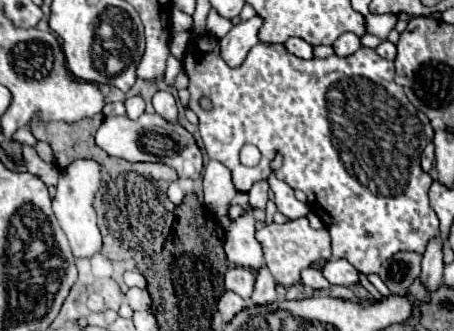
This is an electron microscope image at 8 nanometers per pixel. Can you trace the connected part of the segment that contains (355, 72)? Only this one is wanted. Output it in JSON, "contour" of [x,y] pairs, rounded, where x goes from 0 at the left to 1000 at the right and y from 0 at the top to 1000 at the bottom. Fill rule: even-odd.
{"contour":[[[445,109],[436,115],[419,151],[410,157],[405,181],[405,211],[419,236],[419,260],[414,260],[414,278],[419,278],[419,332],[436,350],[441,363],[441,411],[449,423],[449,447],[458,459],[458,471],[467,483],[480,483],[489,489],[507,526],[511,526],[511,550],[515,550],[515,568],[524,580],[546,580],[568,544],[586,544],[595,532],[595,483],[604,471],[604,459],[617,459],[626,471],[626,495],[621,508],[608,520],[608,538],[612,544],[626,544],[634,562],[643,568],[656,568],[665,574],[674,592],[678,592],[678,622],[683,634],[705,653],[705,665],[714,671],[714,683],[722,689],[727,701],[727,725],[731,725],[731,779],[744,785],[744,779],[758,779],[767,785],[771,798],[780,798],[797,828],[819,828],[819,822],[833,822],[833,810],[841,804],[841,792],[850,792],[859,773],[868,773],[868,761],[921,761],[921,767],[934,767],[938,755],[938,737],[965,713],[965,653],[960,640],[952,634],[947,610],[943,610],[943,574],[947,574],[947,556],[952,556],[952,532],[938,526],[925,502],[925,471],[930,471],[930,453],[938,447],[938,435],[952,423],[956,411],[956,393],[947,381],[947,363],[934,338],[925,338],[890,284],[885,260],[877,260],[868,248],[868,193],[850,175],[837,175],[819,145],[793,145],[789,157],[780,157],[775,169],[762,169],[762,175],[749,175],[740,163],[722,169],[722,175],[687,175],[687,181],[670,181],[670,175],[656,175],[648,163],[639,163],[626,133],[581,133],[581,127],[568,127],[542,169],[537,193],[529,205],[507,205],[489,175],[485,175],[485,139],[480,139],[480,121],[471,109]],[[441,290],[458,290],[471,314],[467,332],[445,332],[436,302]],[[537,435],[564,435],[564,447],[573,453],[577,465],[577,483],[564,508],[533,508],[529,495],[529,447]]]}

